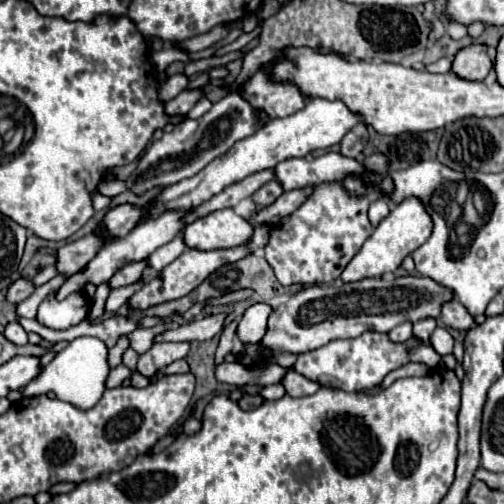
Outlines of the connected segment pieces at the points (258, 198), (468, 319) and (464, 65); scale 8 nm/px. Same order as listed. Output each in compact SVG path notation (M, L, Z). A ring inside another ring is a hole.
M271 180L253 194L253 202L259 208L265 208L265 206L271 206L271 202L275 202L275 198L279 198L279 194L283 194L283 188L279 186L277 180Z
M459 300L447 302L447 306L443 306L441 320L443 320L447 326L451 326L451 328L455 328L455 330L463 330L463 332L467 332L467 330L471 330L471 328L477 326L477 324L475 324L475 318L467 312L467 308L465 308Z
M471 44L457 52L451 72L463 80L481 82L487 76L487 72L491 70L491 66L493 66L493 62L487 56L487 48L481 44Z

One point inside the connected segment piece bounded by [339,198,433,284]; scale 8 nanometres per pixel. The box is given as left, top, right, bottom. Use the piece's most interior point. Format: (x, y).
(407, 226)

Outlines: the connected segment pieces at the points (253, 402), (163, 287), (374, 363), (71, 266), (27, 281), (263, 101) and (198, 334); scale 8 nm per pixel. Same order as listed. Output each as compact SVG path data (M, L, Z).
M239 386L237 390L243 392L243 398L239 400L241 410L253 410L257 406L261 406L265 400L259 396L259 392L263 390L263 386Z
M255 226L255 234L251 238L251 242L247 246L235 246L235 248L229 248L229 250L209 250L209 252L201 252L201 250L185 250L177 260L173 260L169 266L163 268L163 272L153 278L147 286L143 286L139 292L135 292L127 304L131 310L147 310L151 306L157 306L157 304L163 304L163 302L169 302L169 300L177 300L177 298L183 298L187 296L191 290L195 290L211 272L215 272L217 268L221 268L223 264L229 264L229 262L237 262L241 260L245 254L249 252L255 252L257 248L263 248L267 244L267 234L269 234L269 228L267 226Z
M369 332L351 340L333 340L323 348L301 354L295 362L295 370L313 382L319 382L321 386L333 386L345 392L359 392L381 384L387 372L407 364L409 356L413 356L413 362L423 362L429 368L435 368L441 358L431 346L421 346L413 338L403 344L395 344L387 338L387 334Z
M87 234L71 244L65 244L61 248L57 248L55 254L55 268L61 276L71 276L75 272L79 272L103 246L103 242L99 240L99 236L95 234Z
M17 278L9 290L7 290L7 302L9 304L19 304L25 298L29 298L35 292L35 284L31 278Z
M265 72L253 74L253 78L241 88L243 98L255 106L255 110L265 110L269 118L289 116L305 106L303 96L291 84L273 84Z
M225 314L217 316L205 316L201 320L187 322L177 328L163 330L153 338L153 342L195 342L195 340L211 340L215 334L221 332L223 328Z

